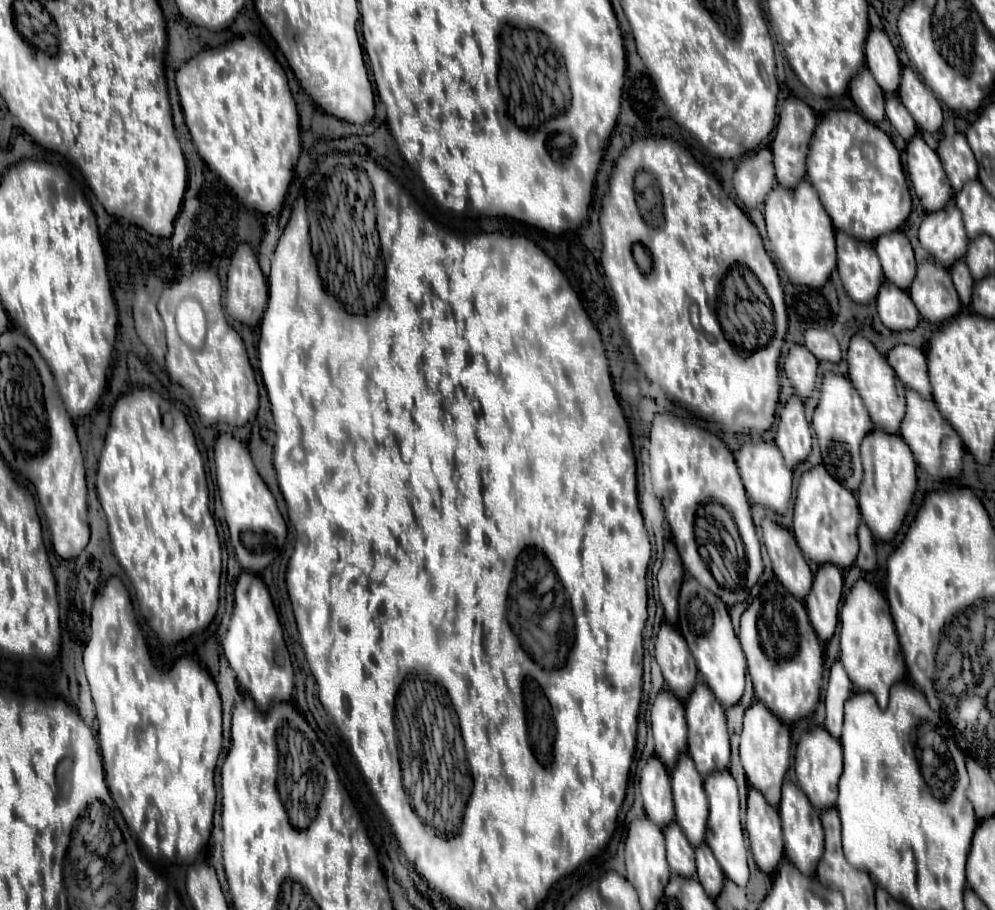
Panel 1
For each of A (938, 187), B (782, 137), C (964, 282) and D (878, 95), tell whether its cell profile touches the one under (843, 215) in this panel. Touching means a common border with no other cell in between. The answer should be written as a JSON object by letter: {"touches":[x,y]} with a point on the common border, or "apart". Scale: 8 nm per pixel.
{"A":{"touches":[908,181]},"B":{"touches":[808,147]},"C":"apart","D":{"touches":[867,119]}}

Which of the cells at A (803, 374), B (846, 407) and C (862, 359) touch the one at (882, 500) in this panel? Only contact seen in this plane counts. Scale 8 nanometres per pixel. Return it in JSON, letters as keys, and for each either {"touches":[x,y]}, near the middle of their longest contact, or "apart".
{"A":"apart","B":{"touches":[861,460]},"C":{"touches":[886,429]}}

